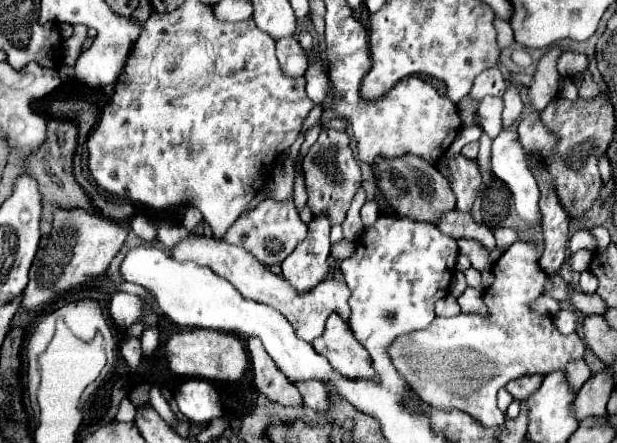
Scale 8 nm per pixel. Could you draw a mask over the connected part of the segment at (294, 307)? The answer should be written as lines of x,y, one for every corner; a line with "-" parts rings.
198,236
198,238
186,240
178,246
174,246
172,254
176,260
192,260
196,264
208,264
208,268
212,268
218,276
224,276
228,282
232,282
234,288
240,294
244,294
246,298
276,308
278,312
282,312
288,318
288,322
294,326
296,334
306,342
312,342
314,338
318,338
324,332
324,322
332,312
338,312
344,318
344,322
348,322
350,290
344,280
324,280
314,290
310,290
306,294
298,294
286,284
284,278
272,274
244,248
224,244
210,236

